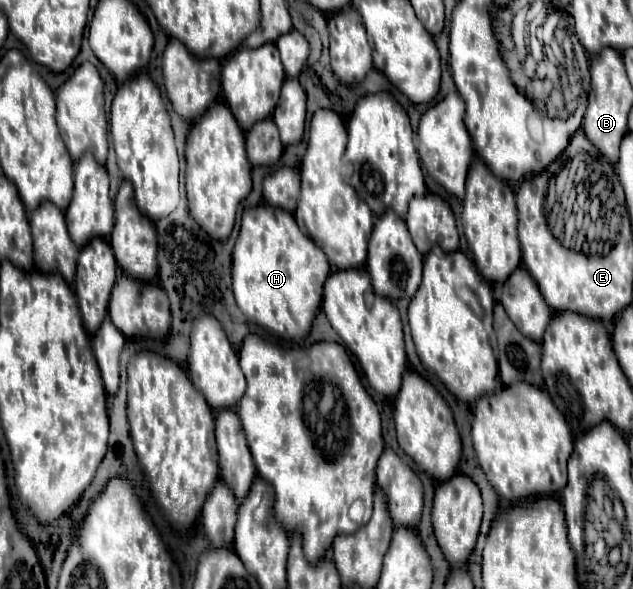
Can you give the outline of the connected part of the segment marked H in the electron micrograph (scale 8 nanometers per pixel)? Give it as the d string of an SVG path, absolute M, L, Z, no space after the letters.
M271 205L251 207L243 213L241 231L233 249L233 295L237 307L249 321L271 333L277 333L287 341L301 341L309 335L315 313L321 307L323 283L327 275L327 257L323 251L319 251L319 247L315 247L315 243L311 243L311 239L307 239L307 235L295 223L293 215L287 215L287 211L279 211L279 207Z

